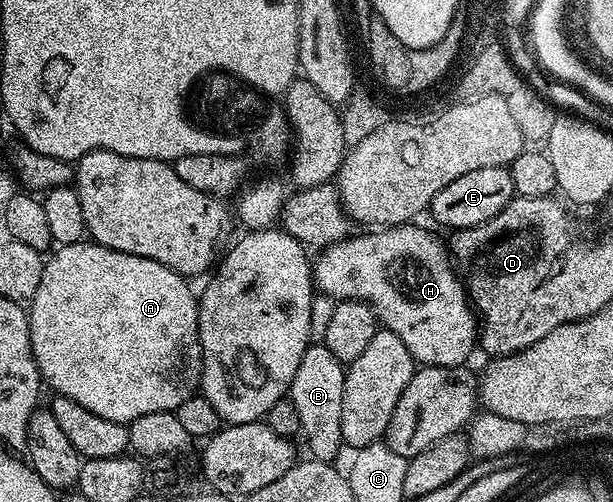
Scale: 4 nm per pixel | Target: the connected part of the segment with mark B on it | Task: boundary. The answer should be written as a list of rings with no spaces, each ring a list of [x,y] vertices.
[[[322,343],[309,344],[302,361],[289,385],[287,400],[294,403],[298,411],[300,433],[308,444],[313,458],[332,463],[338,449],[344,445],[342,439],[342,387],[344,386],[345,362],[340,361]]]

